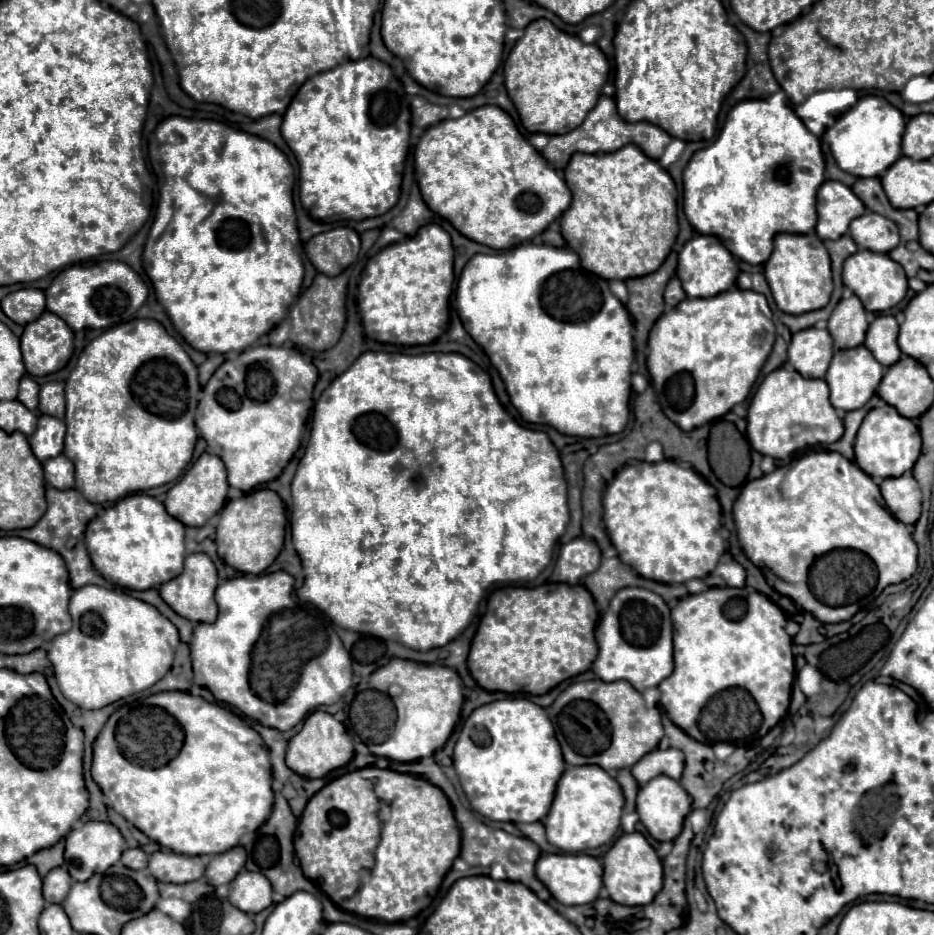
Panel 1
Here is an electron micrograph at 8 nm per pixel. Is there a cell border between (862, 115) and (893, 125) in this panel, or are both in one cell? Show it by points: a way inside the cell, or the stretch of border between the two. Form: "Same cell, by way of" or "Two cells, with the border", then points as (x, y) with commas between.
Same cell, by way of (870, 127)

